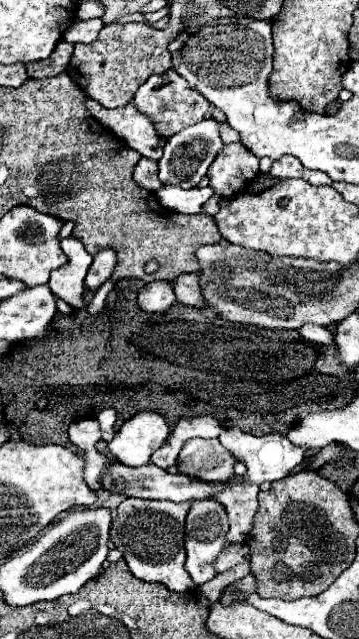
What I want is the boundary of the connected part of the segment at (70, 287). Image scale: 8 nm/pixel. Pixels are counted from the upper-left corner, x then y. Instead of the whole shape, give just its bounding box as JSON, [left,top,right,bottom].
[49,236,93,308]

